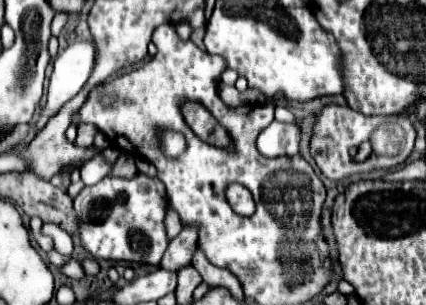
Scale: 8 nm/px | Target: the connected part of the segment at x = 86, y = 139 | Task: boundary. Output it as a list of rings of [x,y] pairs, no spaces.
[[[80,123],[78,125],[78,137],[74,141],[74,145],[78,147],[92,147],[94,142],[94,135],[98,131],[95,125],[86,125],[86,123]]]

